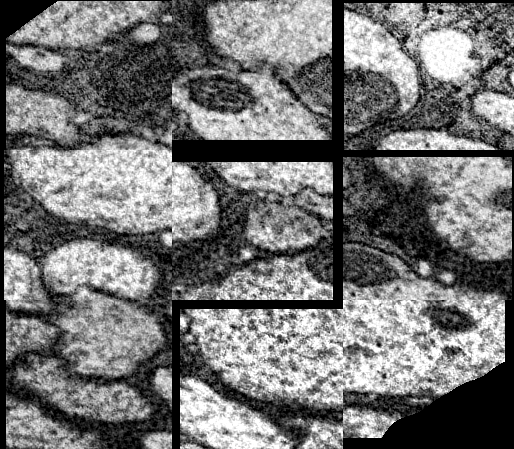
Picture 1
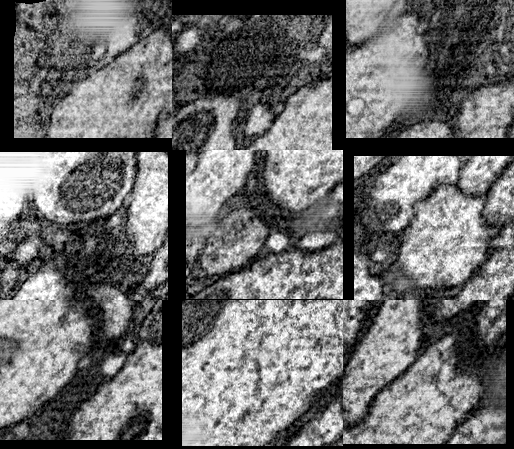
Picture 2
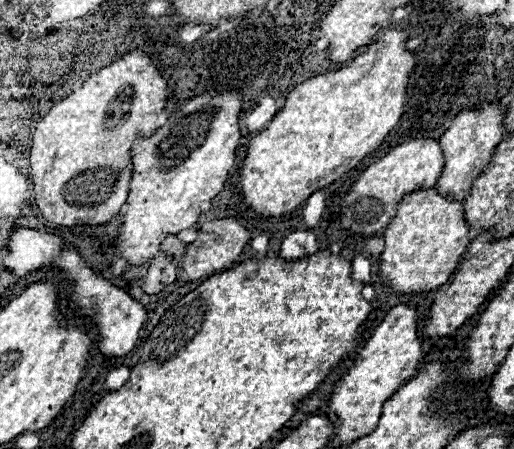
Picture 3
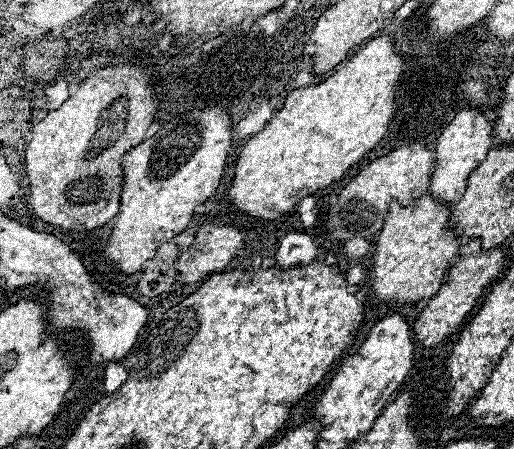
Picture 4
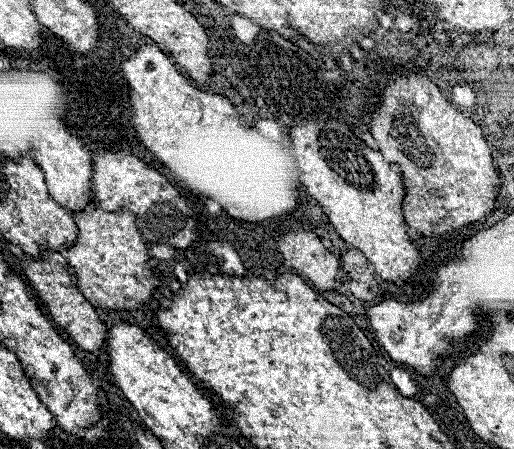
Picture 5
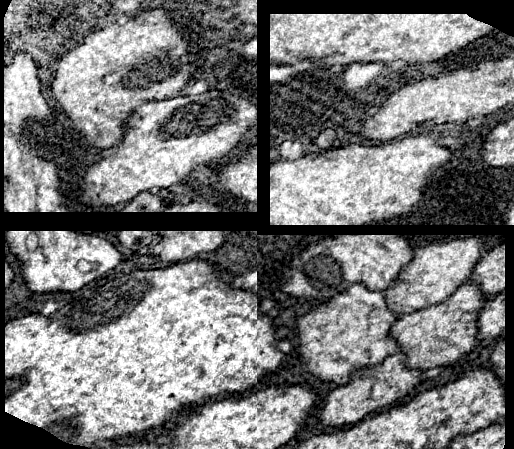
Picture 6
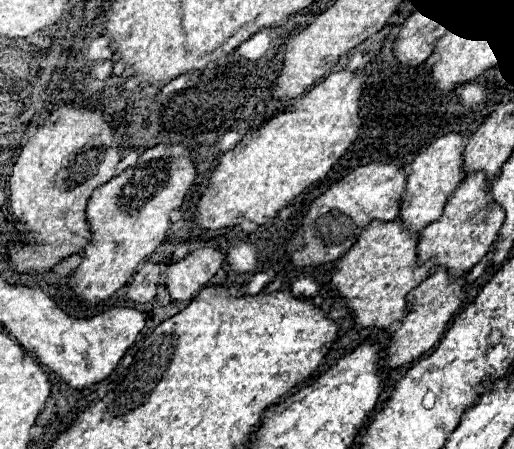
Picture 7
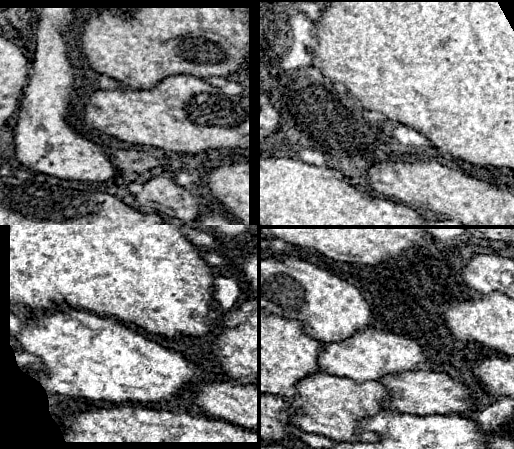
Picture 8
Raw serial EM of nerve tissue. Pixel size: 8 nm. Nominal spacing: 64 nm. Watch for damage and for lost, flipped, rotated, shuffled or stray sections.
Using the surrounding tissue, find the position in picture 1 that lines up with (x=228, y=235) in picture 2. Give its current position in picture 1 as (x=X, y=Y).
(x=287, y=220)

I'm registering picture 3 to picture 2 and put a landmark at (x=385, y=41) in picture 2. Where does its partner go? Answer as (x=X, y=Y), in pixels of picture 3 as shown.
(x=382, y=53)

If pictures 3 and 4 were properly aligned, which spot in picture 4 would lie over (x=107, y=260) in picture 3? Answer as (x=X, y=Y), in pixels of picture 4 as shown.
(x=107, y=260)

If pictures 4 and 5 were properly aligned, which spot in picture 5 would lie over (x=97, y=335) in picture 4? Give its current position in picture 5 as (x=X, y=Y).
(x=416, y=335)

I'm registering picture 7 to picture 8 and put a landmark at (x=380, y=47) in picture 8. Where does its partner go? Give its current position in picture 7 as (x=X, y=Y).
(x=160, y=32)

